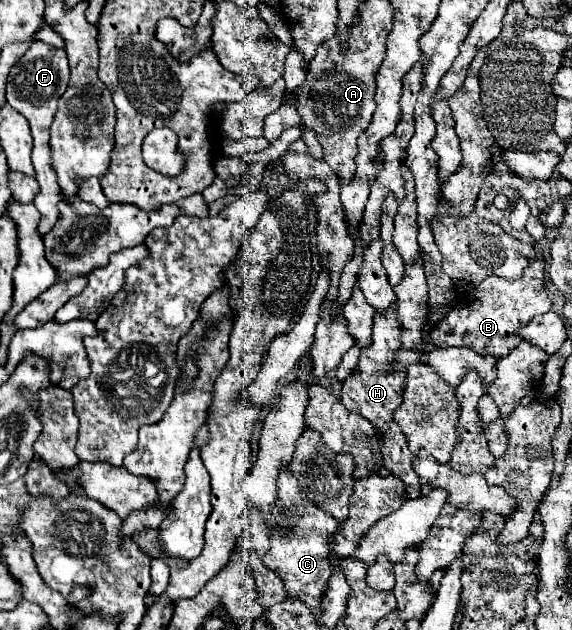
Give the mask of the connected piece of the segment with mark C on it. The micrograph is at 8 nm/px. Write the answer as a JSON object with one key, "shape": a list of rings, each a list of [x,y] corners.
{"shape":[[[282,464],[278,472],[278,502],[274,504],[272,512],[264,516],[266,526],[270,530],[270,550],[262,556],[262,562],[276,572],[286,592],[298,600],[302,600],[310,608],[318,608],[318,600],[322,598],[324,586],[332,574],[332,566],[328,562],[328,548],[326,536],[338,530],[338,520],[328,512],[314,506],[312,500],[302,494],[302,486],[296,474],[290,470],[288,464]]]}

